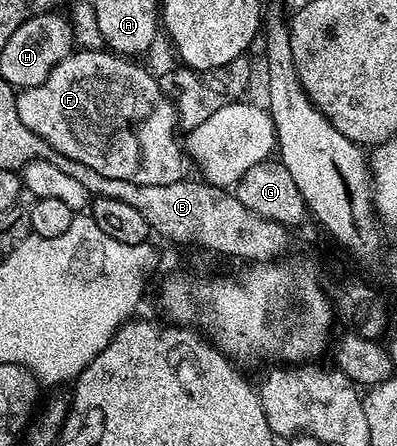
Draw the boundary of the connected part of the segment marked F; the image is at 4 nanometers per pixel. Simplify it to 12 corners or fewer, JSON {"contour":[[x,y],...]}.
{"contour":[[107,49],[72,50],[17,117],[137,185],[188,178],[177,107]]}

